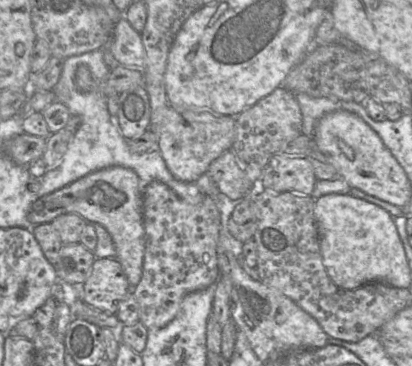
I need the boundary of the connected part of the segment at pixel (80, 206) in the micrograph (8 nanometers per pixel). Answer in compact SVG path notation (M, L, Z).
M113 166L92 172L65 188L40 197L31 205L27 218L31 225L36 226L42 223L51 223L56 217L62 214L77 214L88 223L97 223L105 228L115 246L115 258L120 262L131 289L139 283L142 277L145 252L143 191L139 189L139 178L133 170L121 166Z

